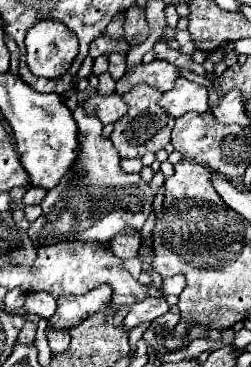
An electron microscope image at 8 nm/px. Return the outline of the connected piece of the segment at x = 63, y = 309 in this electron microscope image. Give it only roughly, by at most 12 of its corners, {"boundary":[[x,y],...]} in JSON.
{"boundary":[[109,285],[57,299],[49,327],[69,331],[109,303]]}

